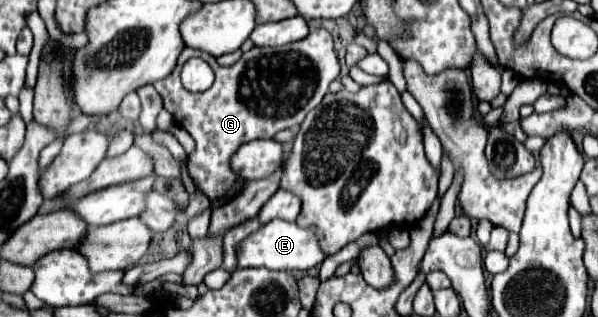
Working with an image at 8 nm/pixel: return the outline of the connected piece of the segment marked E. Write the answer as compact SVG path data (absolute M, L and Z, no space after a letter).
M271 220L259 228L259 234L251 234L243 246L239 246L239 268L267 268L267 270L287 270L305 272L319 266L325 260L323 248L317 240L317 228L301 228L297 222Z

